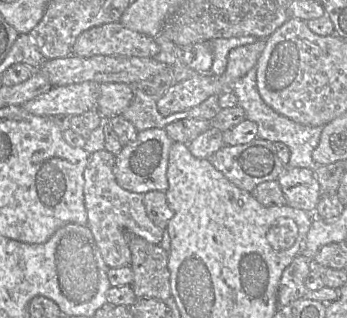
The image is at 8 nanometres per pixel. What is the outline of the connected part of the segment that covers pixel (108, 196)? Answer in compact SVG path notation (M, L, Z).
M105 149L96 151L89 155L84 170L84 203L88 218L87 226L91 230L96 246L99 249L105 264L109 268L119 268L131 265L131 252L125 238L125 231L129 231L151 244L160 244L163 235L163 230L158 228L146 213L144 194L127 191L117 183L114 176L115 158L116 155Z

